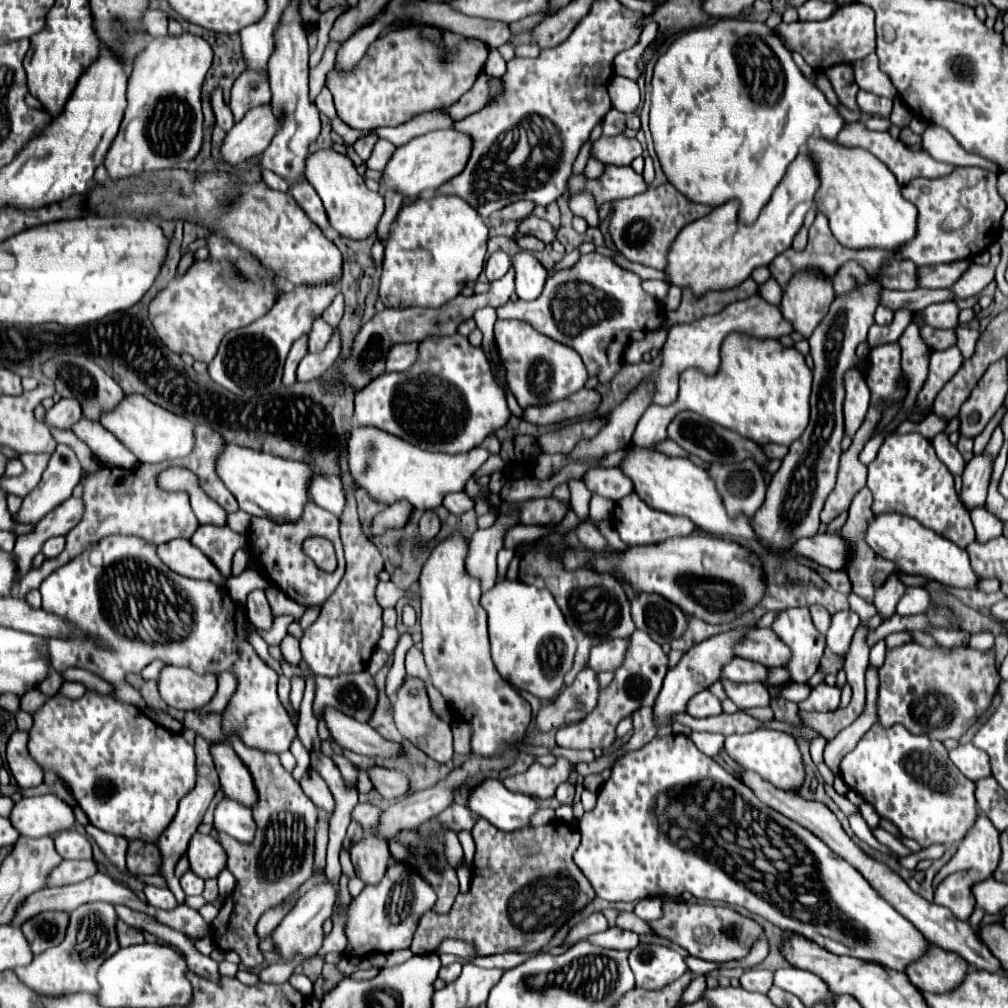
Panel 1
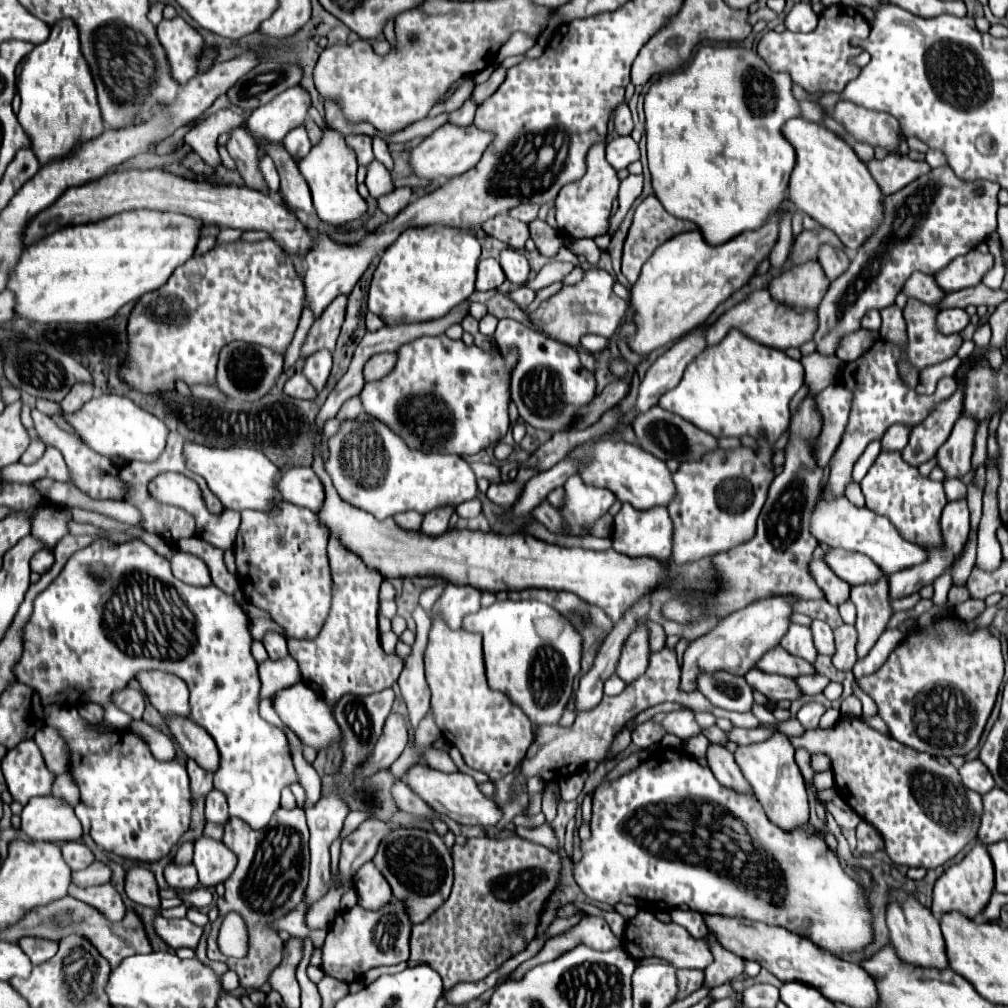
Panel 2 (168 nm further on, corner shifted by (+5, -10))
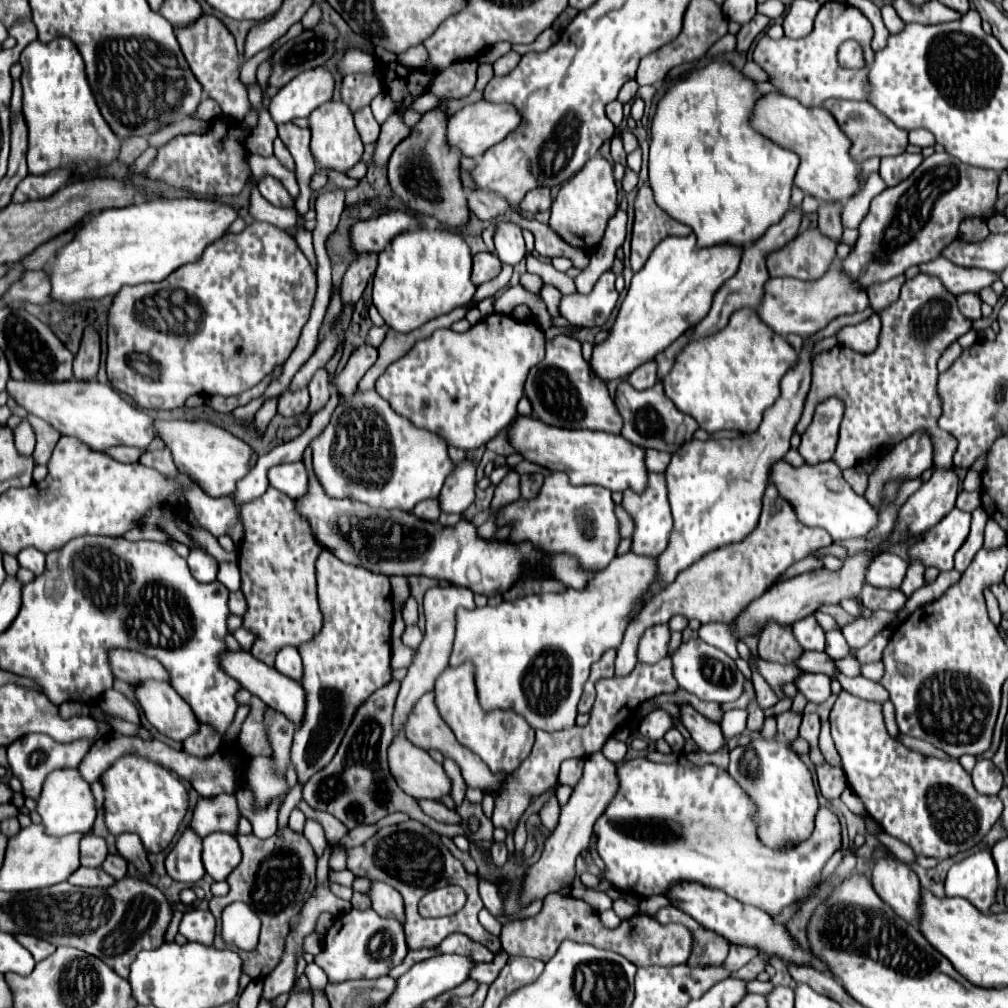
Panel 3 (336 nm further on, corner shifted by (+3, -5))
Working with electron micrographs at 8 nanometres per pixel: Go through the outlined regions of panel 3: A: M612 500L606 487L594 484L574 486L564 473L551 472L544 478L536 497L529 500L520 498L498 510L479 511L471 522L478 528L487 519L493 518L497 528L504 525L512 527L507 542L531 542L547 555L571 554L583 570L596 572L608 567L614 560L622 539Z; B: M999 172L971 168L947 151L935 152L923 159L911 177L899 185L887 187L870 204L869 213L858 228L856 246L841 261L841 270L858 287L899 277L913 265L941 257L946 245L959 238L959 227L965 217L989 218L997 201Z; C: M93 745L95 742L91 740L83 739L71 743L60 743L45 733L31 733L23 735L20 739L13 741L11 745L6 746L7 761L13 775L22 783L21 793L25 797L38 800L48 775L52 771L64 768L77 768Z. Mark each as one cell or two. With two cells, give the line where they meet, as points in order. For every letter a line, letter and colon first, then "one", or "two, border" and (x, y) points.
A: one
B: one
C: one

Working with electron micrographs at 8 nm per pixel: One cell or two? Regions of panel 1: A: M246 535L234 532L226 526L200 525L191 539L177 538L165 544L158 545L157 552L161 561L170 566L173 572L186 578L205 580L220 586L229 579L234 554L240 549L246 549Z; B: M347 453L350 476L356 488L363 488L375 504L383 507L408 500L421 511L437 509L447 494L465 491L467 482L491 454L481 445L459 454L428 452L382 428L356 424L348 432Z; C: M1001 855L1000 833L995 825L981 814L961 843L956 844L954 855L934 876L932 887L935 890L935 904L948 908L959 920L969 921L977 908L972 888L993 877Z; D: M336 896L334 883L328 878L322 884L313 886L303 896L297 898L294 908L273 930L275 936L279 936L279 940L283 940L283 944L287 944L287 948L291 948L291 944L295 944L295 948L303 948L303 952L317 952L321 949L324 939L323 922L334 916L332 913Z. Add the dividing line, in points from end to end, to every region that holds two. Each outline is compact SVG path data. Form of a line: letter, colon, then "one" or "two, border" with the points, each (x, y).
A: two, border (190, 539), (208, 559), (225, 579)
B: one
C: one
D: one

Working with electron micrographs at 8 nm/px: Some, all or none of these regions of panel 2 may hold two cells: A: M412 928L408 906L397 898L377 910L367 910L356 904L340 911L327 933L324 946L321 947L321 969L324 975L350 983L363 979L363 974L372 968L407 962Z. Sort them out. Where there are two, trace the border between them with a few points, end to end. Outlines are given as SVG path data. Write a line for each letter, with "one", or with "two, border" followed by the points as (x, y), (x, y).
A: one

